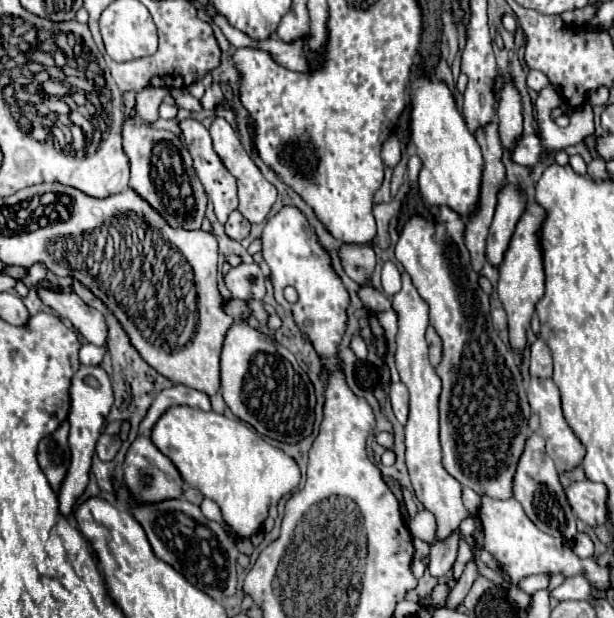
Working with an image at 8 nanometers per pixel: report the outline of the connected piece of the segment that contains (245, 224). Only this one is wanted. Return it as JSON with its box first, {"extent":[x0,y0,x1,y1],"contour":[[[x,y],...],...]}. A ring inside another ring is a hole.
{"extent":[226,211,250,241],"contour":[[[234,211],[230,213],[228,221],[226,221],[226,233],[236,239],[236,241],[242,241],[244,237],[248,237],[250,233],[250,221],[240,213],[240,211]]]}

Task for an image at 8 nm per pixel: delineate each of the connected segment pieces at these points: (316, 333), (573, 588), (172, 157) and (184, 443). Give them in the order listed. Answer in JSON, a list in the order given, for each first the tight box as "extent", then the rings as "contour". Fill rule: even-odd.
[{"extent":[262,205,350,363],"contour":[[[284,205],[266,221],[262,233],[262,255],[272,271],[276,301],[292,311],[298,331],[314,343],[318,355],[326,355],[326,359],[334,363],[334,351],[338,351],[338,345],[346,333],[346,309],[350,305],[350,295],[342,279],[336,275],[330,255],[318,241],[314,227],[298,207]],[[286,285],[292,285],[298,291],[298,301],[294,305],[290,305],[282,295]]]},{"extent":[550,575,592,601],"contour":[[[586,575],[566,577],[564,583],[558,589],[550,591],[550,595],[556,597],[558,601],[564,601],[564,599],[572,599],[572,601],[588,599],[590,593],[592,593],[592,587],[590,587],[590,581],[586,579]]]},{"extent":[124,117,206,229],"contour":[[[138,117],[124,119],[124,151],[130,159],[130,187],[144,197],[172,227],[200,229],[206,213],[206,193],[182,141],[164,129],[154,129]]]},{"extent":[152,407,300,537],"contour":[[[170,407],[152,429],[152,443],[172,459],[182,479],[204,497],[218,503],[224,521],[238,537],[260,531],[270,505],[294,491],[300,483],[298,463],[282,449],[266,443],[254,427],[235,416],[194,407]]]}]

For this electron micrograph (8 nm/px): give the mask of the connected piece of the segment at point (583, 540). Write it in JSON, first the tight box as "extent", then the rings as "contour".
{"extent":[572,533,594,559],"contour":[[[578,533],[578,535],[574,537],[572,551],[574,551],[580,559],[586,559],[586,557],[592,557],[594,545],[592,545],[592,541],[590,541],[590,537],[588,537],[586,533]]]}

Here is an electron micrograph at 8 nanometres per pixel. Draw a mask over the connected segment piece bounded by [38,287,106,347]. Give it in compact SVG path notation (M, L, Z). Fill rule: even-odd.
M40 289L38 293L46 305L56 309L62 317L66 317L80 333L84 339L92 345L102 347L106 343L106 323L100 311L88 307L76 293L60 293L60 291L48 291Z

